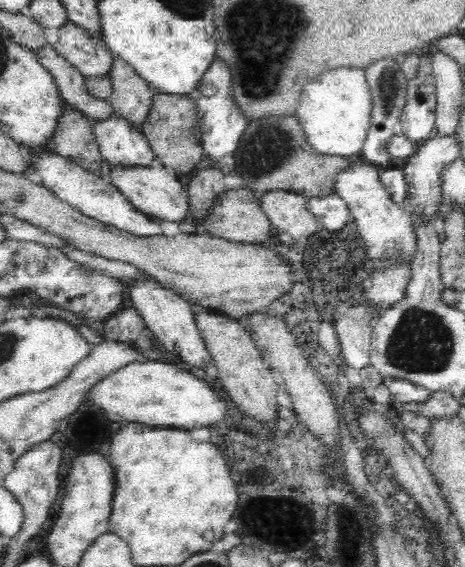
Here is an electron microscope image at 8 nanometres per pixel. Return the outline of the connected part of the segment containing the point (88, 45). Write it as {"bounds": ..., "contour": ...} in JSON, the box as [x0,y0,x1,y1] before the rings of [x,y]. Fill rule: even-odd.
{"bounds":[54,22,114,78],"contour":[[[66,22],[57,34],[58,40],[54,44],[54,49],[62,58],[65,58],[70,64],[86,78],[104,78],[109,77],[114,58],[109,50],[105,47],[105,42],[92,40],[88,33],[73,22]]]}

